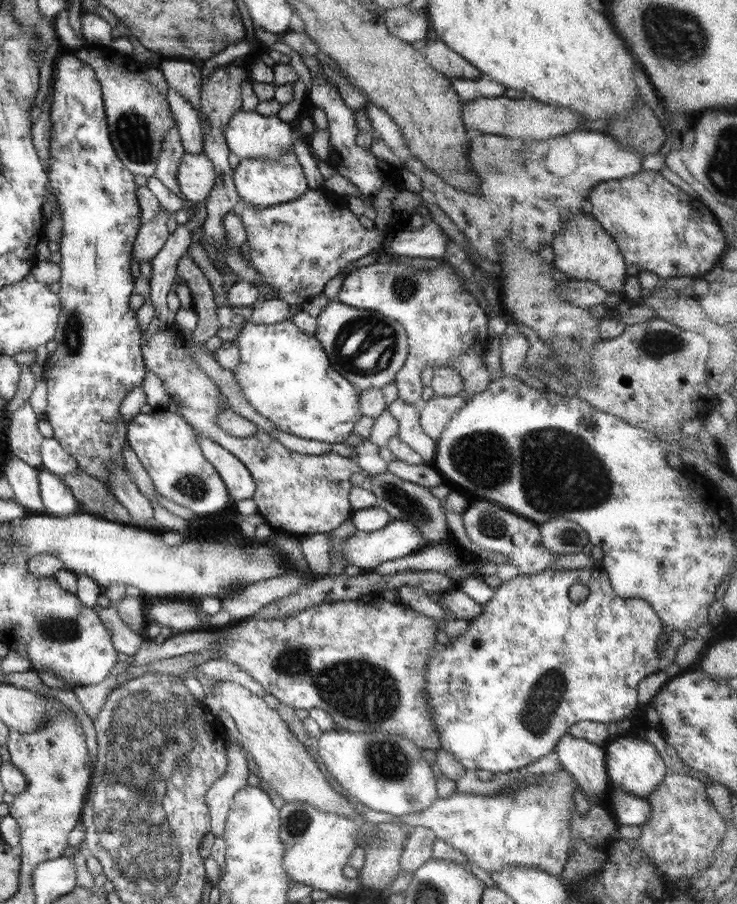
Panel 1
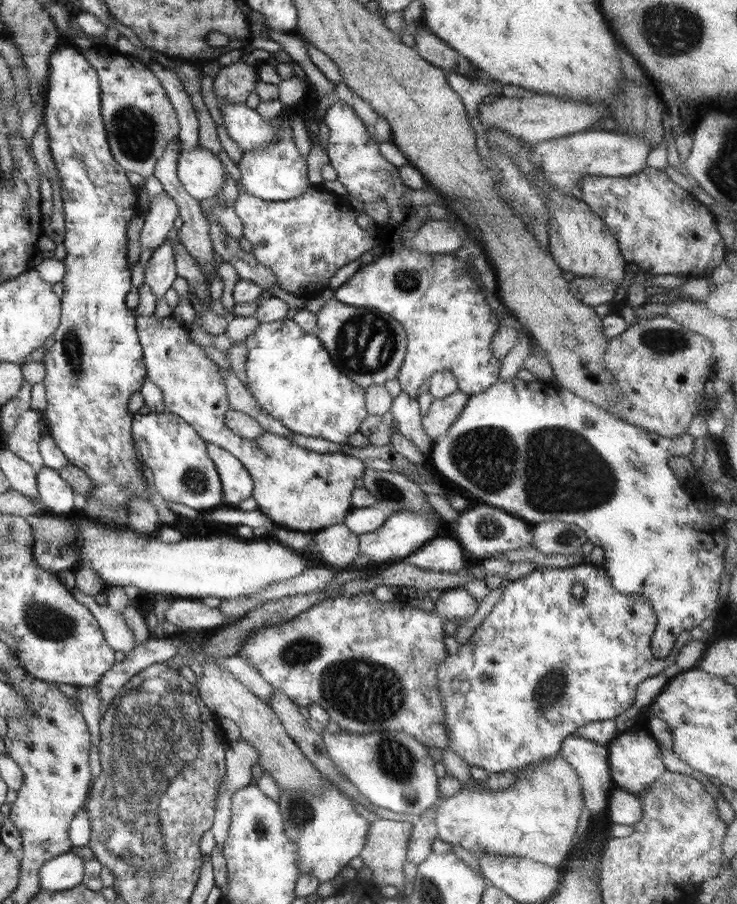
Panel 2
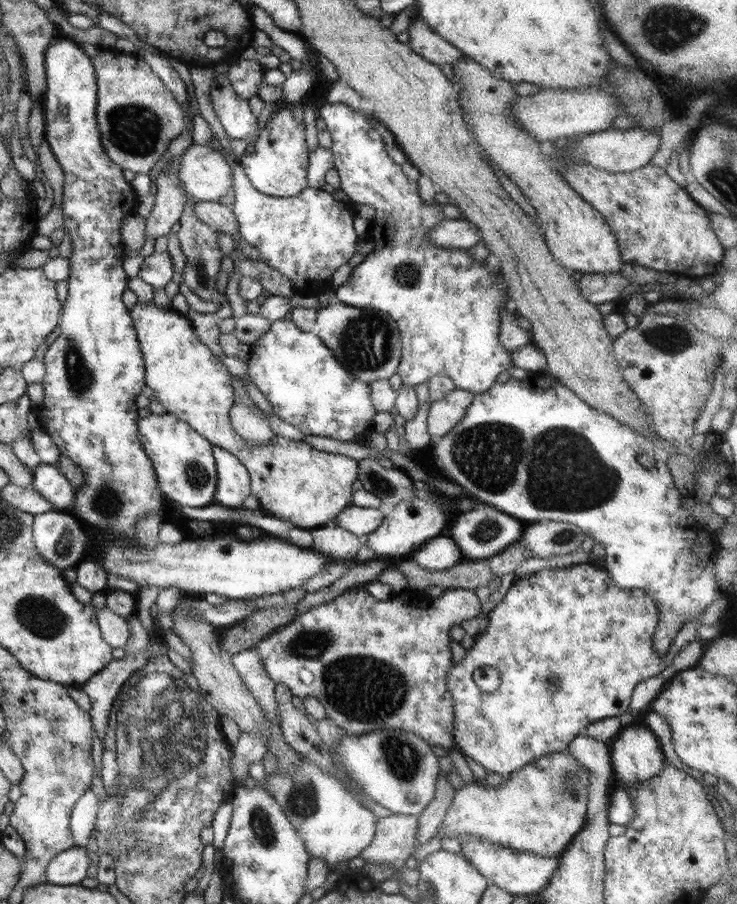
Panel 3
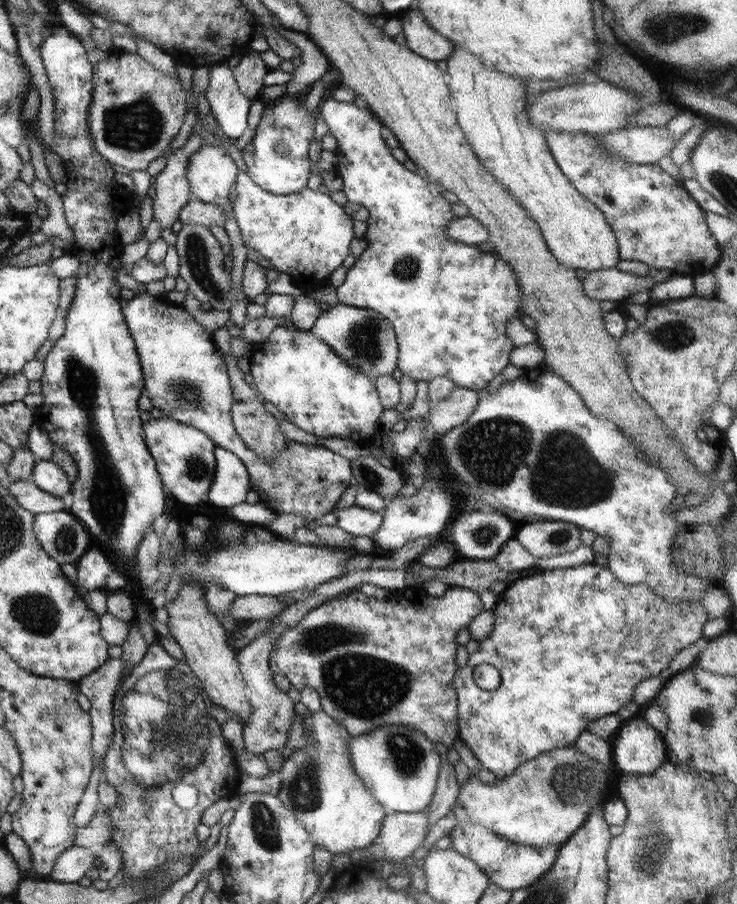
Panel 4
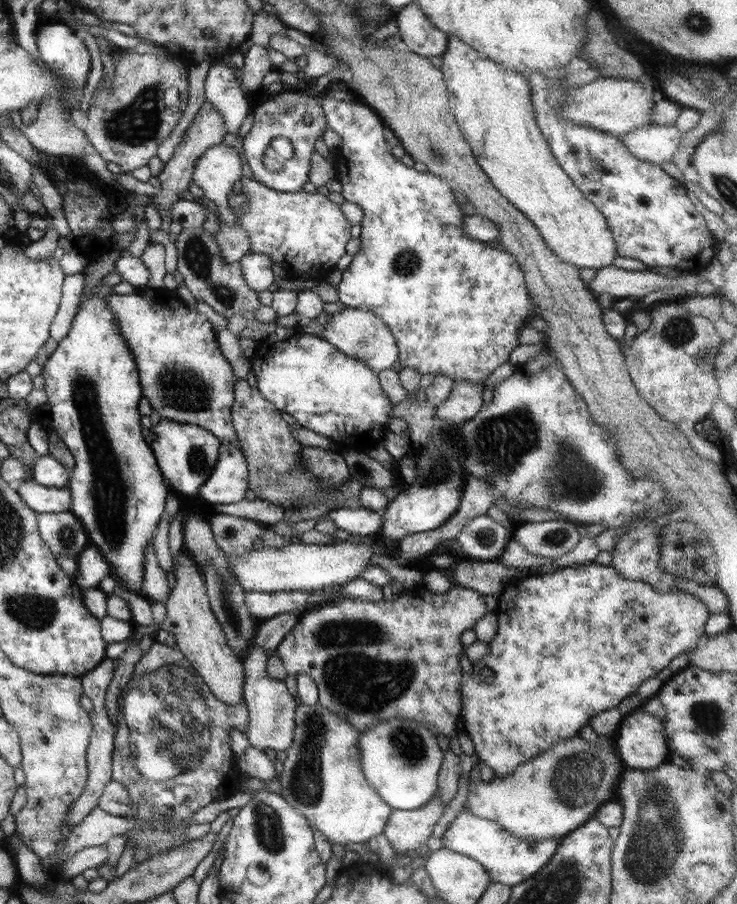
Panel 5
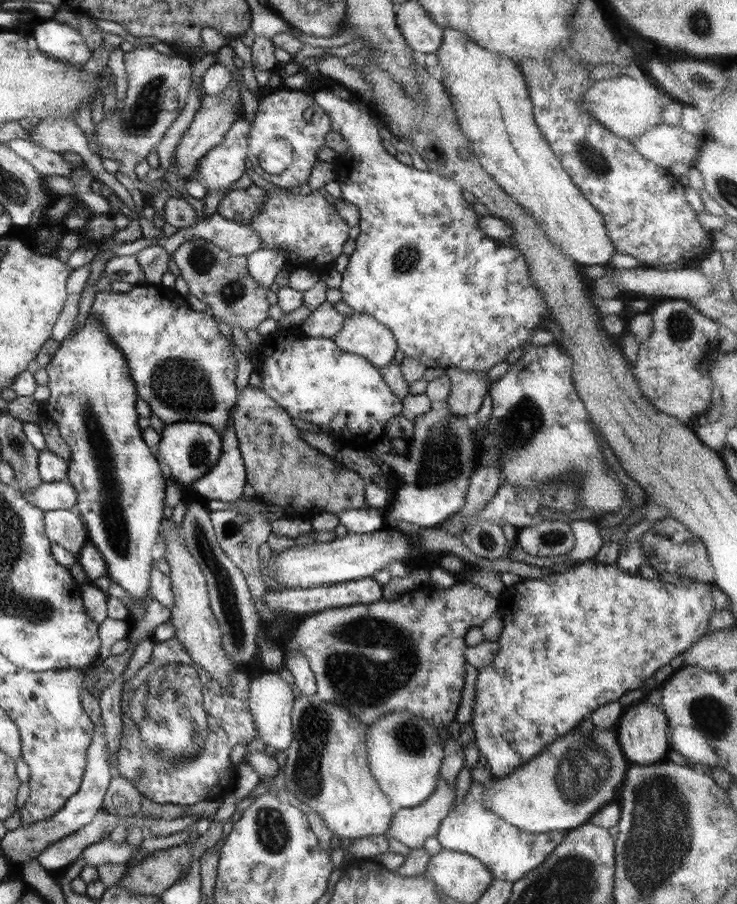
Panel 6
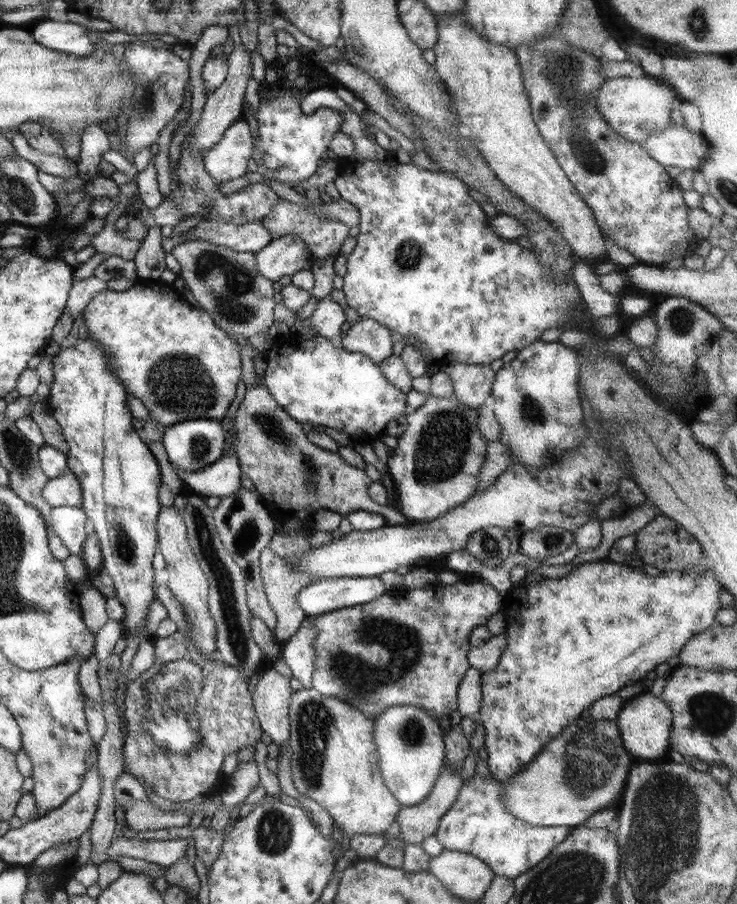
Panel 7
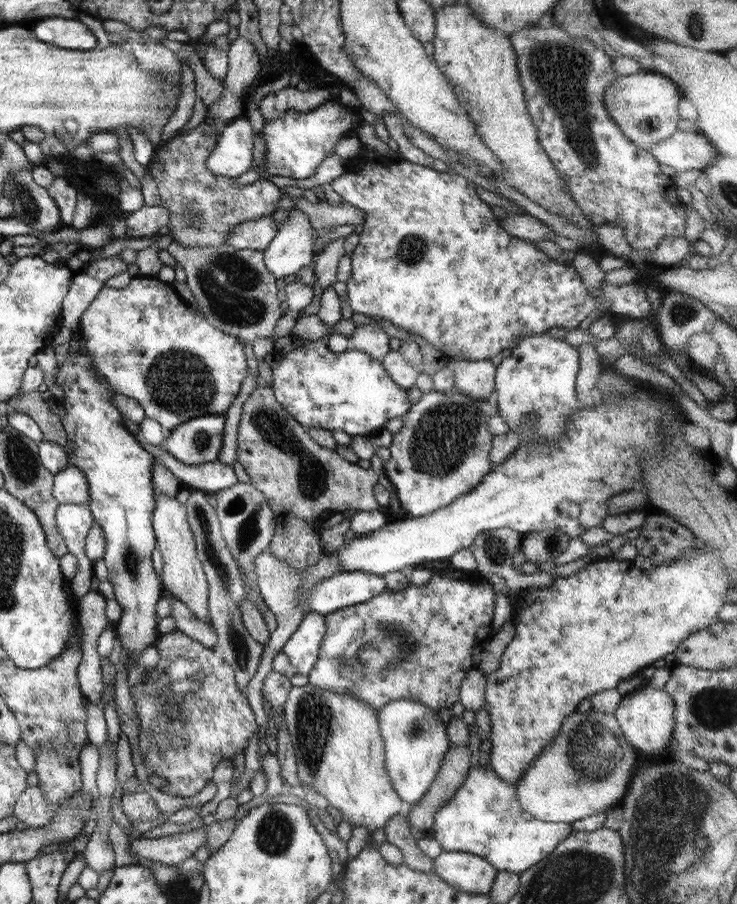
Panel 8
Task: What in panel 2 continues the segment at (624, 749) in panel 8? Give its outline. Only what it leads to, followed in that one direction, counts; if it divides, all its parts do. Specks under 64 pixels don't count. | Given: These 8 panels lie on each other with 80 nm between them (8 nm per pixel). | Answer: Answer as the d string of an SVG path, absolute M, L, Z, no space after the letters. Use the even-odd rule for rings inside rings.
M558 755L554 760L546 759L534 770L526 769L523 773L518 773L515 782L507 789L493 791L488 787L473 789L463 786L460 792L443 797L443 800L438 799L435 814L438 839L448 844L462 845L476 854L476 858L479 851L496 856L529 858L552 865L560 872L571 854L570 850L573 849L572 840L578 830L578 820L584 803L582 785L576 769Z

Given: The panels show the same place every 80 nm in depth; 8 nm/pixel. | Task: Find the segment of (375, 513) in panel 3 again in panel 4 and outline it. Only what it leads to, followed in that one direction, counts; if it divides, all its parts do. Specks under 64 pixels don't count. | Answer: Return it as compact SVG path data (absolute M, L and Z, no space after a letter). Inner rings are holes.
M354 504L349 508L327 512L323 517L312 520L312 522L308 522L305 526L310 530L315 530L316 527L324 524L339 526L342 530L353 534L354 537L372 537L381 527L382 522L383 516L378 512Z

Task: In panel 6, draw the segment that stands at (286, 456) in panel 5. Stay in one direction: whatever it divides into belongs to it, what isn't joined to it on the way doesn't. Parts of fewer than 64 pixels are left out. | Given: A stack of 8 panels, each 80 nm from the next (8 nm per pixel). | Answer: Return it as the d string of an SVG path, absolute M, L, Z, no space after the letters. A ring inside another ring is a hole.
M248 384L240 391L233 411L233 426L238 438L247 482L254 487L258 500L279 506L284 512L283 518L311 517L321 511L337 514L343 510L370 508L364 494L368 480L305 441L301 436L302 430L294 426L292 418L284 408L276 404L264 389Z

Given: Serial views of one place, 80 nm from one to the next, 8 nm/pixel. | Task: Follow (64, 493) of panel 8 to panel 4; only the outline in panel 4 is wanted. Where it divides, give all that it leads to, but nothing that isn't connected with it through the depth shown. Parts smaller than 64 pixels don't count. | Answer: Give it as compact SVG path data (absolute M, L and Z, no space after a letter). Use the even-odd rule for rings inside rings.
M32 480L12 481L7 484L7 487L12 496L17 500L17 503L35 515L64 510L68 511L70 504L73 502L73 495L71 493L59 497L36 486Z

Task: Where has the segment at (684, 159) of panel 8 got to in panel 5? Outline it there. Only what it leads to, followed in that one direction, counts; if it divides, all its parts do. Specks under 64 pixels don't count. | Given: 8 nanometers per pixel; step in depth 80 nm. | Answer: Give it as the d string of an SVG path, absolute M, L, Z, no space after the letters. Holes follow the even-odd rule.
M646 125L642 128L629 132L628 135L623 135L619 138L620 144L624 144L624 148L636 156L636 159L646 163L656 164L662 167L664 163L670 163L674 158L674 155L680 150L680 143L682 137L685 137L685 133L676 128L676 125Z

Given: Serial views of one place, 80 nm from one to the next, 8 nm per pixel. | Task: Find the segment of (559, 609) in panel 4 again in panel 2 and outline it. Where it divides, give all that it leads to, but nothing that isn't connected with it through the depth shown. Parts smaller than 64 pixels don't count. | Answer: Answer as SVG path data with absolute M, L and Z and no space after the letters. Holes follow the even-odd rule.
M589 562L565 568L546 568L542 566L530 574L520 577L518 580L509 581L503 587L503 596L500 602L494 605L492 612L486 616L484 621L479 622L468 643L460 645L458 654L448 654L448 657L436 667L438 692L440 692L440 700L444 703L446 715L445 725L449 738L449 746L447 748L452 750L452 752L456 752L470 767L476 766L487 772L514 772L515 770L524 769L528 765L557 757L564 739L574 735L578 728L589 722L623 718L623 712L634 704L639 684L662 673L667 666L674 665L680 650L692 640L689 631L682 632L675 640L670 655L662 659L656 658L651 650L651 639L654 630L656 630L657 620L656 613L645 596L636 593L624 594L618 592L612 586L610 575L605 569ZM574 584L582 584L584 586L584 590L586 590L584 598L575 598L572 595L572 586ZM485 676L488 676L491 680L490 685L485 684Z

